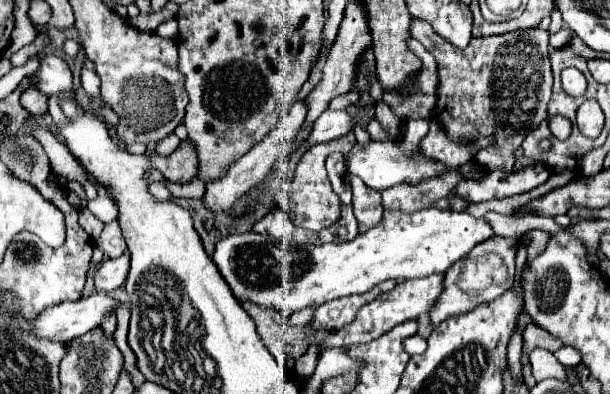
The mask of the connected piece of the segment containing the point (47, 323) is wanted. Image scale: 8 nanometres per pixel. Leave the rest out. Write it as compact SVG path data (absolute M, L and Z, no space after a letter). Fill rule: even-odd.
M93 294L77 302L61 302L49 306L33 320L33 334L51 342L69 342L93 328L97 328L107 312L117 310L117 300L111 296Z

